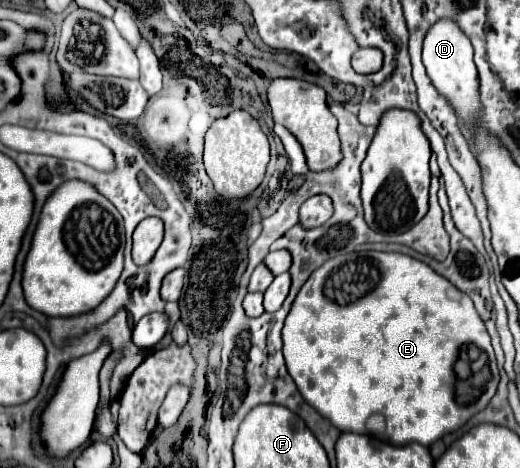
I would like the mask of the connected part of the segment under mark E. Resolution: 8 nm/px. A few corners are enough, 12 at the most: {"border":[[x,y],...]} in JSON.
{"border":[[396,252],[326,260],[282,328],[302,398],[430,446],[494,396],[472,300]]}

